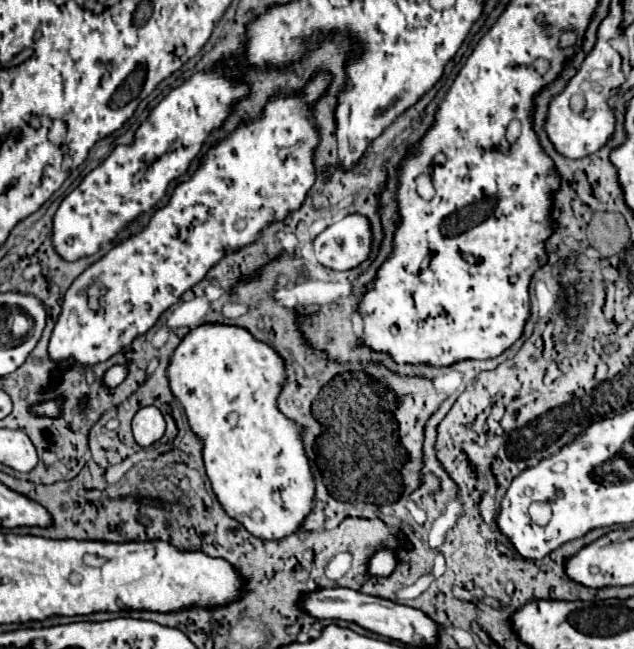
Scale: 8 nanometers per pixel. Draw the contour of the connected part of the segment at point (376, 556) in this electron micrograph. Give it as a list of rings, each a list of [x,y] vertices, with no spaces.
[[[380,547],[376,553],[370,555],[366,567],[368,567],[368,575],[370,577],[390,577],[392,571],[398,565],[398,549],[388,549],[388,547]]]

